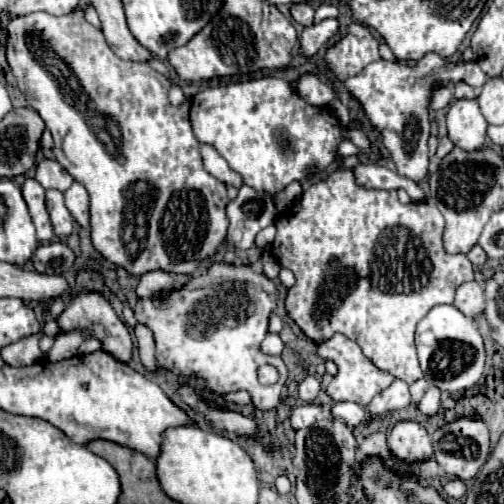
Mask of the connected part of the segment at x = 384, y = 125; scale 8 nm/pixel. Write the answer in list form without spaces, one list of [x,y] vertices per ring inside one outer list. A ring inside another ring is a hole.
[[[427,53],[423,59],[417,61],[415,67],[397,61],[385,61],[385,59],[369,63],[359,75],[347,79],[345,87],[361,103],[371,125],[381,131],[383,143],[397,165],[397,173],[413,181],[421,181],[427,175],[427,165],[429,165],[427,139],[429,139],[431,95],[437,87],[455,85],[459,81],[465,81],[471,87],[483,87],[487,75],[481,71],[481,67],[475,61],[449,63],[441,55]]]

